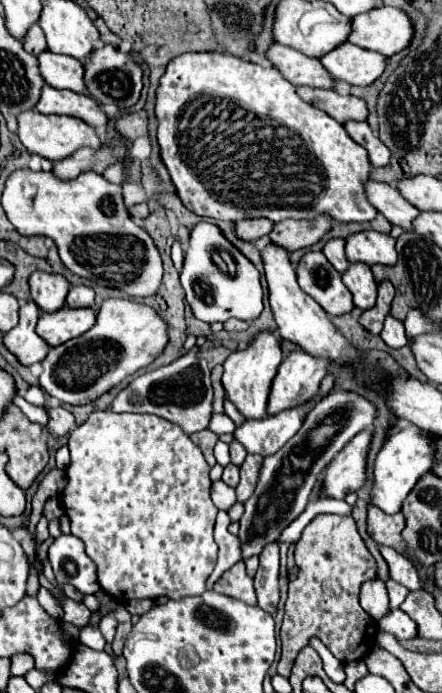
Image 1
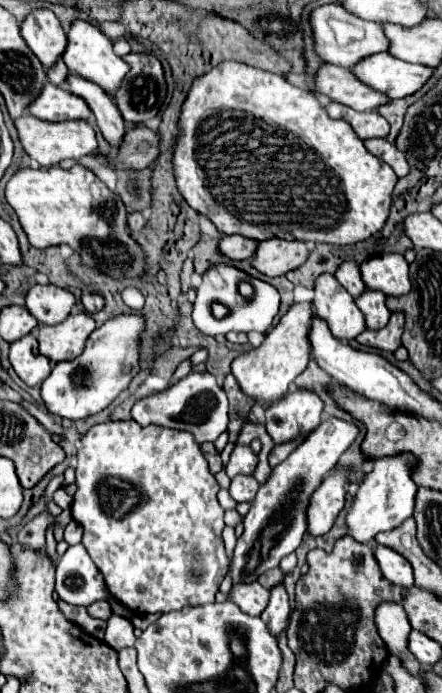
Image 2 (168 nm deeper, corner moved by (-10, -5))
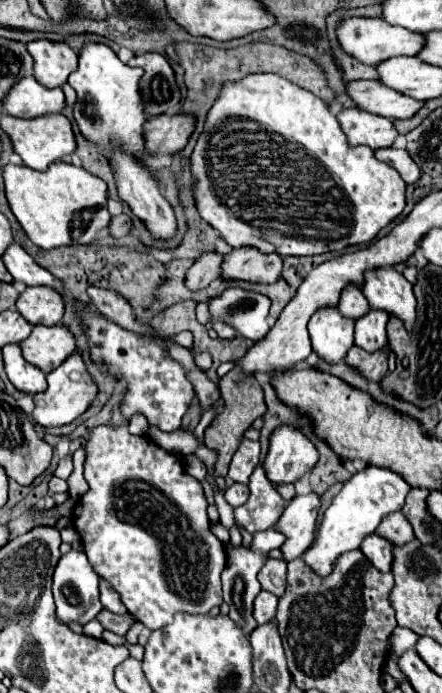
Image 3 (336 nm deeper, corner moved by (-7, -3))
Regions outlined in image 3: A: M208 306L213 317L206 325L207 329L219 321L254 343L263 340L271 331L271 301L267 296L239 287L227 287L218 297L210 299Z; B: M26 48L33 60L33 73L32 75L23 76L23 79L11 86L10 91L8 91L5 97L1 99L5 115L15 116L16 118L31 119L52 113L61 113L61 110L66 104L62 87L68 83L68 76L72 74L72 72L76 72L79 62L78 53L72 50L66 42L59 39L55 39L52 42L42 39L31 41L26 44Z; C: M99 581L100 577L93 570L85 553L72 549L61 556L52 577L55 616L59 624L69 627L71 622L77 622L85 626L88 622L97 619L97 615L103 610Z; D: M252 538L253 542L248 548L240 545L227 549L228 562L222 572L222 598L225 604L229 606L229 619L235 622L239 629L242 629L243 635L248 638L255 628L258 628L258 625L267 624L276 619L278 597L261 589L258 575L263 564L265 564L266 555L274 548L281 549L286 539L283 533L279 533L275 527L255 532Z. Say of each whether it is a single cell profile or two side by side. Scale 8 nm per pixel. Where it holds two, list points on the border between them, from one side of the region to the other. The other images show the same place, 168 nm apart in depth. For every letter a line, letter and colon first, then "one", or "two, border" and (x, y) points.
A: one
B: two, border (32, 75), (46, 87), (61, 88)
C: one
D: two, border (261, 589), (253, 601), (252, 615), (257, 625)

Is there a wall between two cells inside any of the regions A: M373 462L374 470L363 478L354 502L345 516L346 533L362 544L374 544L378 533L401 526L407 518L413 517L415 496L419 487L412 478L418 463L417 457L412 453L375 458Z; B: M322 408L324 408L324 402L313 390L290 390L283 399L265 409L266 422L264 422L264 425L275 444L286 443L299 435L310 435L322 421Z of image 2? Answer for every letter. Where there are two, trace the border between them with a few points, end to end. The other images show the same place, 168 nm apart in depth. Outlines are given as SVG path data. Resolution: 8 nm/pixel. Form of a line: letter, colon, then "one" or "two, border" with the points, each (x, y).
A: one
B: one

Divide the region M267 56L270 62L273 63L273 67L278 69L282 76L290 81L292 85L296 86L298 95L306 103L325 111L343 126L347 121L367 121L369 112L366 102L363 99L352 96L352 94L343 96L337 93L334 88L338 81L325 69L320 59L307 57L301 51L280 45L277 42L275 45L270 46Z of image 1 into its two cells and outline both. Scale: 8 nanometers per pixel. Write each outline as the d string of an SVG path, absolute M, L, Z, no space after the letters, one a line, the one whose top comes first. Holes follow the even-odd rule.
M275 43L267 52L273 67L278 69L292 85L318 89L332 89L338 81L325 69L320 59L307 57L301 51Z
M298 86L297 93L306 103L328 113L343 126L347 121L367 121L366 102L352 94L343 96L332 89L318 89Z

